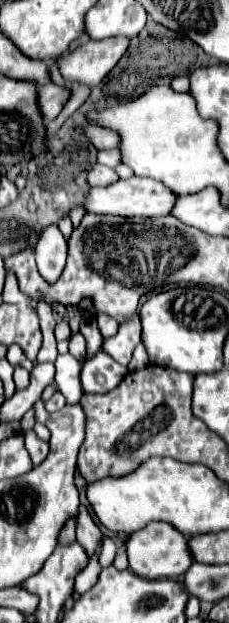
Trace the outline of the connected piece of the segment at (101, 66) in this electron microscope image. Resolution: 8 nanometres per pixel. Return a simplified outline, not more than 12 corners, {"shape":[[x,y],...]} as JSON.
{"shape":[[128,36],[84,40],[58,58],[68,82],[94,88],[118,64]]}

